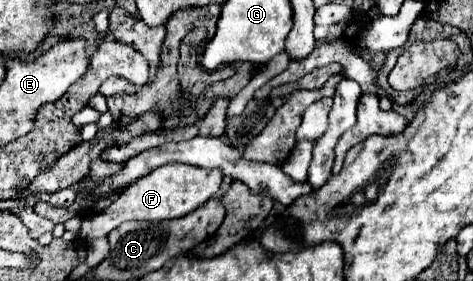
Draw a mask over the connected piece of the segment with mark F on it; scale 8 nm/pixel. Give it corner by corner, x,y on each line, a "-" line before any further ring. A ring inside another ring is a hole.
172,162
166,166
160,166
158,170
152,170
146,174
146,178
140,178
130,186
130,190
124,190
116,202
112,202
102,214
90,216
82,220
80,236
84,240
108,236
110,230
120,226
126,220
150,220
150,222
162,222
162,220
174,220
182,218
184,214
196,210
202,206
208,198
216,196
222,186
224,174
222,170
207,170
196,166
186,166
180,162

